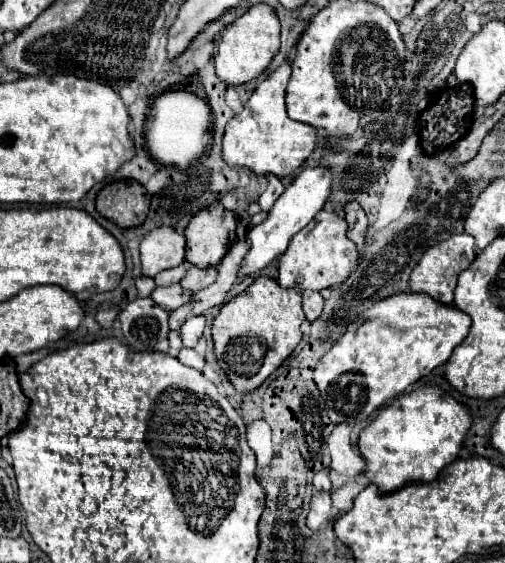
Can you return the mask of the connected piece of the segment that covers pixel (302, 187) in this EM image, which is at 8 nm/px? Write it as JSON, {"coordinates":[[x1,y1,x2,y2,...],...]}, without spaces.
{"coordinates":[[315,166,315,168,301,170,299,176,293,180,293,184,277,198,277,202,273,204,267,220,257,224,257,226,253,226,247,232,247,242,249,242,251,248,249,248,249,254,245,256,245,262,243,262,243,268,241,268,241,276,253,274,253,272,265,268,267,264,271,264,275,258,279,258,287,250,289,240,299,230,303,230,313,220,313,216,319,210,323,210,323,204,329,198,331,190,333,190,333,170,331,168]]}

